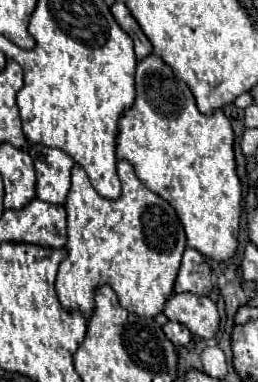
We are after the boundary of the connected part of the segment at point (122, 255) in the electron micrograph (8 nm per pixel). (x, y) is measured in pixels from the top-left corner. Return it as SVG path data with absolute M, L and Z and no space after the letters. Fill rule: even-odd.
M117 161L117 173L123 195L111 201L95 191L79 165L71 171L71 189L65 199L69 255L59 265L57 295L65 309L81 311L89 317L93 311L93 291L107 283L119 295L121 307L141 317L155 317L173 293L185 249L185 231L175 209L139 181L129 161Z

